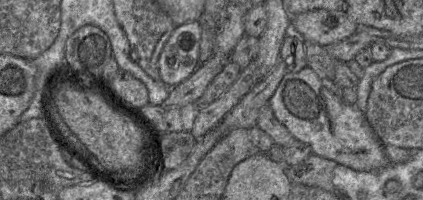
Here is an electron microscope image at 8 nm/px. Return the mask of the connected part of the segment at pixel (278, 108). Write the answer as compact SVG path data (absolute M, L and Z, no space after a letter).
M309 67L287 73L268 103L277 120L296 140L308 144L313 154L356 171L378 171L391 164L365 113L355 104L345 104L338 92L326 87Z

